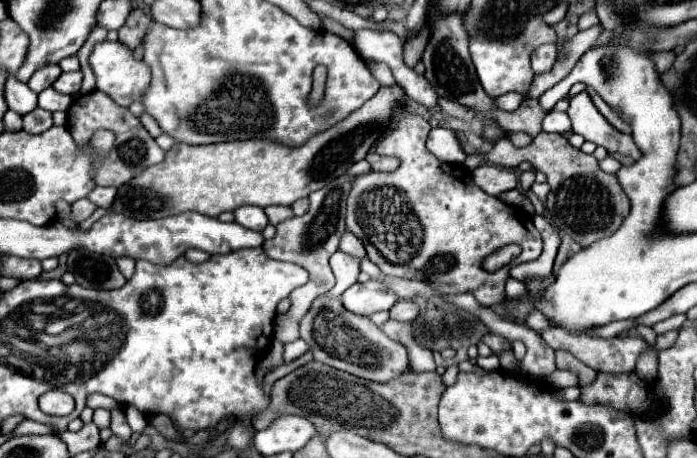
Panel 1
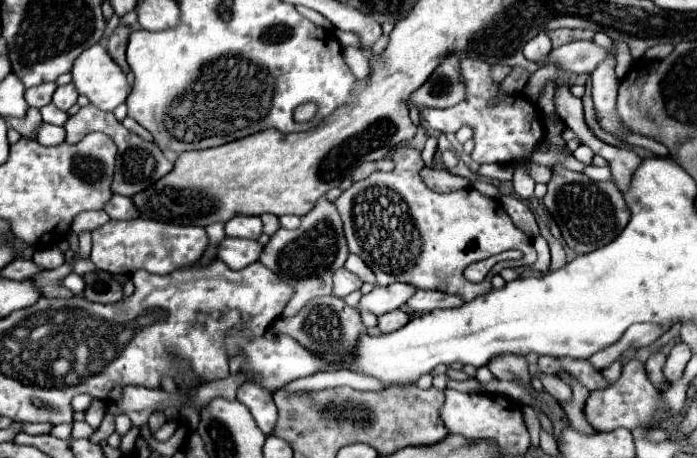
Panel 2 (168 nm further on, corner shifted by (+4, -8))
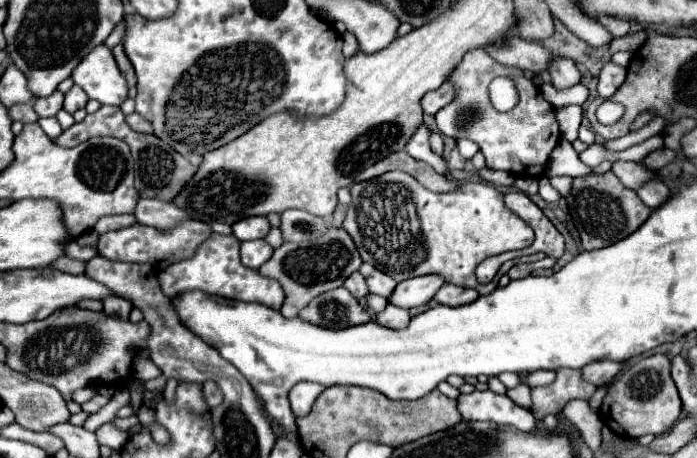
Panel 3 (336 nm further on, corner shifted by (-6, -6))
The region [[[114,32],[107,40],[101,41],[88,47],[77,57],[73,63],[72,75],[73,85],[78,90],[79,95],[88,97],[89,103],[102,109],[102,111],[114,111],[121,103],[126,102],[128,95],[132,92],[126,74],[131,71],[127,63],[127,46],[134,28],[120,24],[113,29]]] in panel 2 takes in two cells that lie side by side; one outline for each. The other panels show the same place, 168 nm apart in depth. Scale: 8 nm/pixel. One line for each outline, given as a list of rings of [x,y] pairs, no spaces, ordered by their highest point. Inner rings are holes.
[[[120,22],[113,30],[112,35],[107,40],[104,40],[104,44],[110,52],[111,59],[114,59],[114,62],[118,63],[124,74],[127,74],[131,70],[127,63],[126,52],[130,34],[132,34],[134,28]]]
[[[104,41],[98,42],[93,47],[88,47],[77,57],[73,63],[72,70],[73,85],[78,90],[79,95],[88,97],[89,103],[102,109],[102,111],[114,111],[121,103],[126,102],[128,95],[132,92],[132,86],[118,63],[111,59]]]

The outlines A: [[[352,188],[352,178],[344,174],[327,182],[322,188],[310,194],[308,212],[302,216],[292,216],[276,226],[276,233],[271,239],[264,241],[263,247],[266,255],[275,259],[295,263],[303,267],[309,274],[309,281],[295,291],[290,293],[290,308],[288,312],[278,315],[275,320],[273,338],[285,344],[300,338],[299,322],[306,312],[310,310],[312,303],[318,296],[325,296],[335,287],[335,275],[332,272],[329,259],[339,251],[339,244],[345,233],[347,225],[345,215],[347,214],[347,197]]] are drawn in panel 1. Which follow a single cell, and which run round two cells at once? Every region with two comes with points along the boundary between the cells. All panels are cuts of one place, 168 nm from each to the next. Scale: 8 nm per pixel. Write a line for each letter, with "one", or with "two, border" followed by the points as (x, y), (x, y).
A: one

